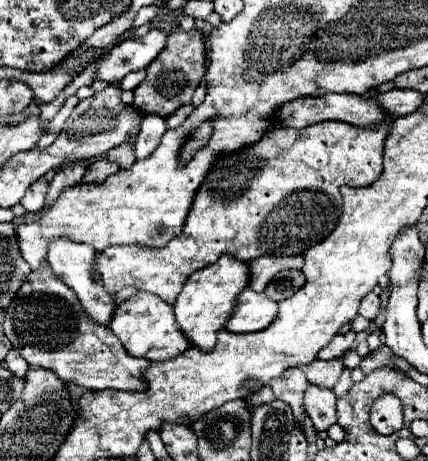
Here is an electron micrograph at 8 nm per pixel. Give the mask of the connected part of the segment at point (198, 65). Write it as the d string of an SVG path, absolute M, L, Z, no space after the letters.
M173 30L165 50L147 66L147 78L135 88L135 102L133 102L135 108L141 110L143 114L157 114L161 118L167 118L179 106L191 104L191 96L207 70L205 64L207 58L203 48L203 32Z

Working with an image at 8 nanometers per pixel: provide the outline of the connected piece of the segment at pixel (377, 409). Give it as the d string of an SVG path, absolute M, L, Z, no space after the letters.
M385 394L371 408L371 424L377 432L393 434L403 426L403 406L397 396Z

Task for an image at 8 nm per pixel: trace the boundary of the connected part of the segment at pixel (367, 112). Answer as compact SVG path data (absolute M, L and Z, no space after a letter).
M327 94L325 98L299 98L297 102L285 102L281 110L277 110L277 118L273 118L275 126L283 128L305 128L323 120L341 120L353 126L373 126L377 122L389 120L373 102L373 98L361 98L355 94Z

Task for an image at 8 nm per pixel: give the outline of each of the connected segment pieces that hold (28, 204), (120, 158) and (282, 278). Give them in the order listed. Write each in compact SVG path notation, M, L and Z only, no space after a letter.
M39 178L33 186L29 186L29 190L25 192L25 196L21 198L21 206L27 212L37 212L43 208L43 200L45 200L45 192L47 192L47 180Z
M125 142L125 146L117 146L117 150L109 150L107 154L109 162L117 162L121 170L127 170L133 166L135 162L135 154L133 154L133 144Z
M283 270L273 278L273 282L269 282L269 286L265 288L265 294L275 302L279 302L295 294L303 284L305 284L305 276L301 270Z

